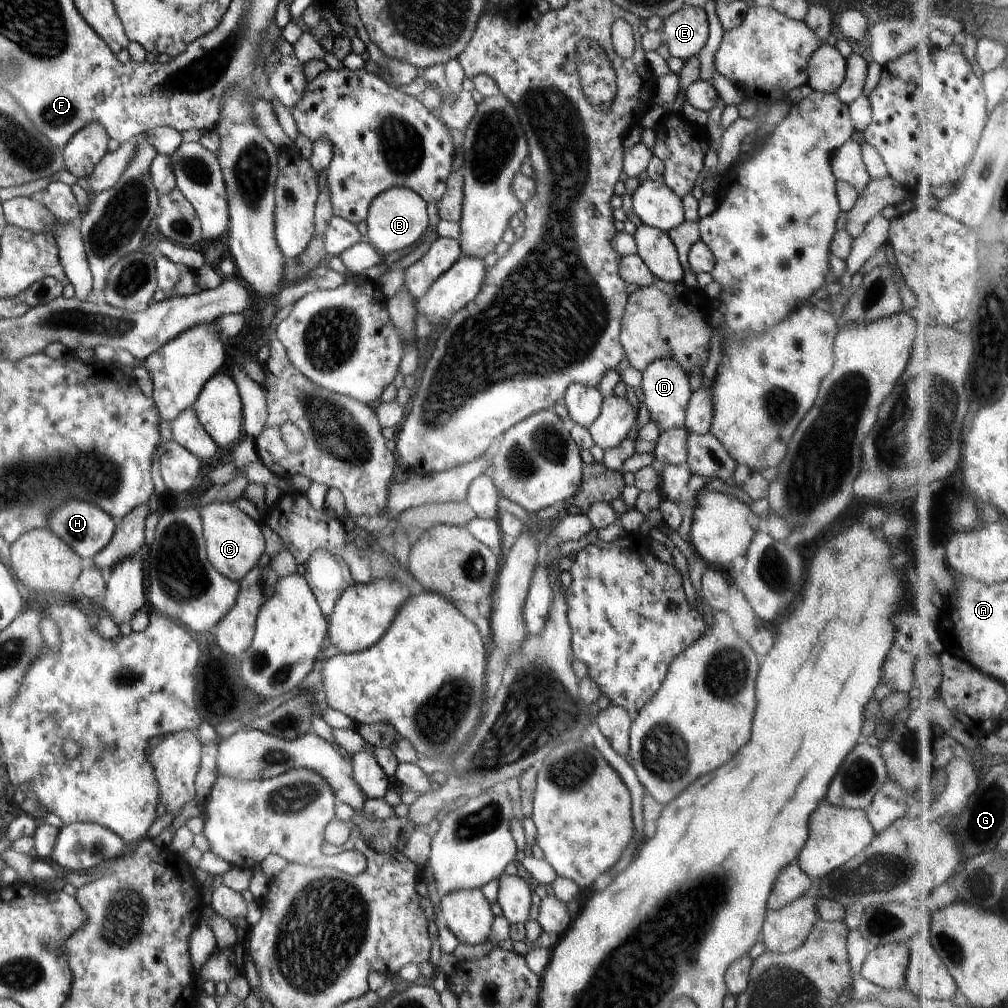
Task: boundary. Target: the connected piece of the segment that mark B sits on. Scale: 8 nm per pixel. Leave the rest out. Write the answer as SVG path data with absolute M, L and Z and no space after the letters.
M392 187L390 190L381 192L370 203L369 213L366 217L370 244L377 251L380 250L382 254L388 255L418 242L418 238L425 234L425 230L428 228L426 205L427 202L408 187Z

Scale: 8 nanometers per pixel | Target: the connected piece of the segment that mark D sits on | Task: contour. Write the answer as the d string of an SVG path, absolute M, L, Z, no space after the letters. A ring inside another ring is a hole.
M670 358L655 360L642 373L640 387L644 398L642 398L641 403L644 403L646 410L650 412L650 421L658 425L661 433L685 426L686 409L692 394L688 377L683 368Z

